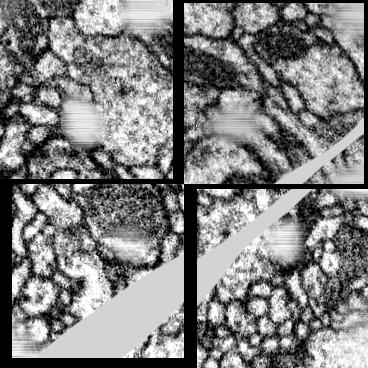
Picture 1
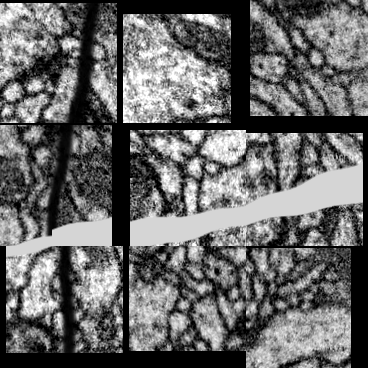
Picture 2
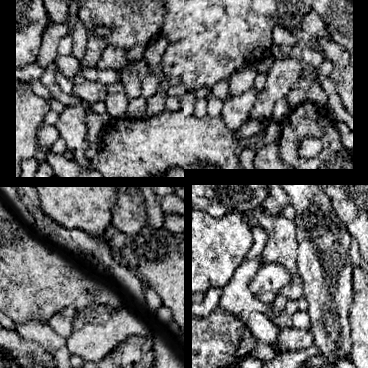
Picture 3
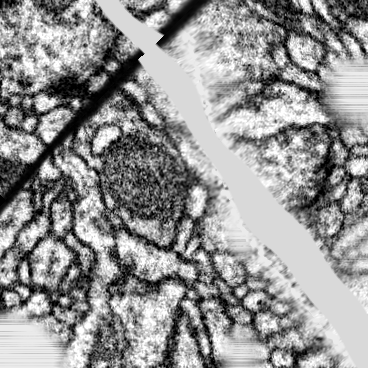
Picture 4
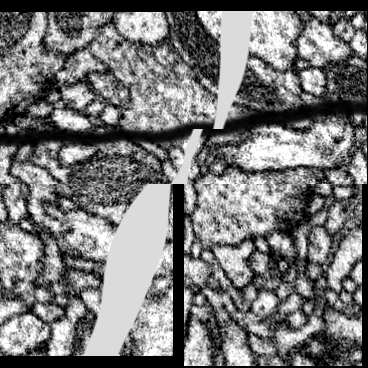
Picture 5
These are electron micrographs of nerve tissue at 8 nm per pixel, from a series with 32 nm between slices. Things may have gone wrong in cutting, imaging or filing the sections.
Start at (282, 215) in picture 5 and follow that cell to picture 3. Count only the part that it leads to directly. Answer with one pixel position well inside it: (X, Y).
(133, 10)

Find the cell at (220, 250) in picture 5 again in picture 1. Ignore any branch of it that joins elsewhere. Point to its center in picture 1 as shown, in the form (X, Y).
(239, 320)

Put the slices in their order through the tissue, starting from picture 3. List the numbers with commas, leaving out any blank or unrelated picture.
3, 2, 1, 4, 5

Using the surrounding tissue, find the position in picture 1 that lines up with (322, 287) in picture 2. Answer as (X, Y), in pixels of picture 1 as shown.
(354, 307)

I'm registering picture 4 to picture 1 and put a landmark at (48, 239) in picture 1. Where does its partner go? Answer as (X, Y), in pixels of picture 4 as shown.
(67, 203)

